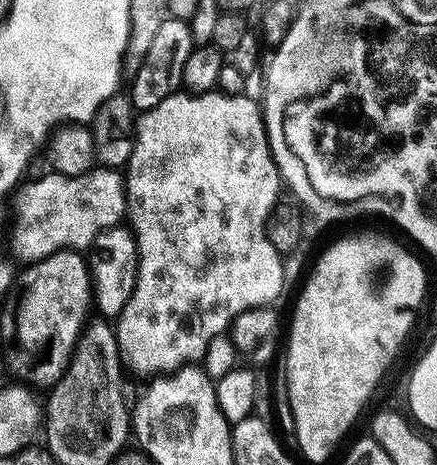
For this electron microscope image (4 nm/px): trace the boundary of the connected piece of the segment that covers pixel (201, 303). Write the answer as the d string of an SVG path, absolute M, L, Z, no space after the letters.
M179 90L174 95L164 98L160 106L145 109L137 117L134 126L134 149L130 155L130 162L124 169L124 183L126 186L126 220L128 227L134 234L134 241L138 247L138 277L132 290L132 298L124 306L122 313L116 318L118 334L118 354L122 357L123 365L142 376L158 376L161 372L177 373L179 370L193 365L210 348L210 343L218 335L225 333L231 322L240 313L249 308L264 308L273 305L274 299L284 292L282 279L282 256L268 242L266 237L266 220L271 210L280 199L278 186L280 177L277 164L273 160L273 152L266 136L266 124L263 120L263 109L256 99L249 100L249 95L225 96L220 91L205 92L199 96L191 96L185 90Z

